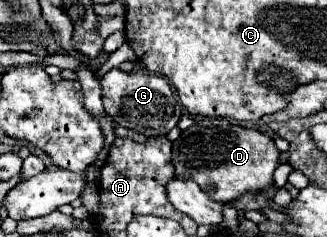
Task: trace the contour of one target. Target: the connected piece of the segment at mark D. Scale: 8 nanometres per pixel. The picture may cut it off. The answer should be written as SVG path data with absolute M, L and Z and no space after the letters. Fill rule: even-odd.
M198 119L192 127L182 131L180 139L172 143L172 161L176 167L178 179L194 179L208 197L220 203L228 203L232 199L238 199L240 195L248 191L262 191L272 185L272 173L278 167L278 149L274 147L274 141L254 129L246 129L240 125L232 125L230 119Z

